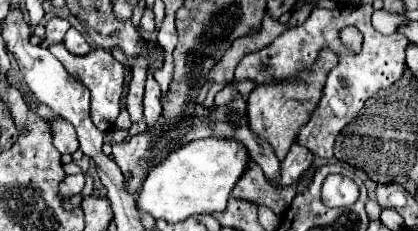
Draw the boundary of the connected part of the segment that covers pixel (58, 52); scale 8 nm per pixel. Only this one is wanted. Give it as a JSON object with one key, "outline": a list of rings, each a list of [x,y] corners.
{"outline":[[[64,42],[60,44],[52,44],[48,48],[54,56],[58,56],[62,60],[62,64],[72,72],[72,76],[76,80],[80,80],[92,94],[92,106],[90,106],[90,118],[94,122],[96,128],[100,130],[110,130],[120,114],[120,94],[122,94],[122,82],[124,82],[124,68],[122,64],[112,56],[112,52],[104,50],[104,48],[96,48],[92,50],[90,54],[84,54],[84,56],[76,56],[76,54],[70,54],[64,46]]]}

